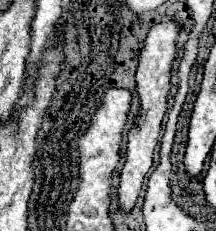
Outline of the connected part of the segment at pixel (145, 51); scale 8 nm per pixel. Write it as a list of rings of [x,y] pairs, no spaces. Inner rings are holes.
[[[168,18],[156,24],[146,38],[146,44],[140,52],[140,64],[136,70],[136,82],[138,82],[138,94],[140,94],[140,112],[136,118],[134,128],[128,132],[128,150],[126,150],[126,164],[120,174],[120,206],[124,212],[132,210],[132,206],[138,200],[142,182],[146,172],[152,168],[152,156],[154,148],[160,140],[160,128],[162,128],[162,118],[166,114],[166,102],[168,102],[168,92],[170,92],[170,72],[172,72],[172,62],[176,60],[176,38],[182,30],[182,22]]]

